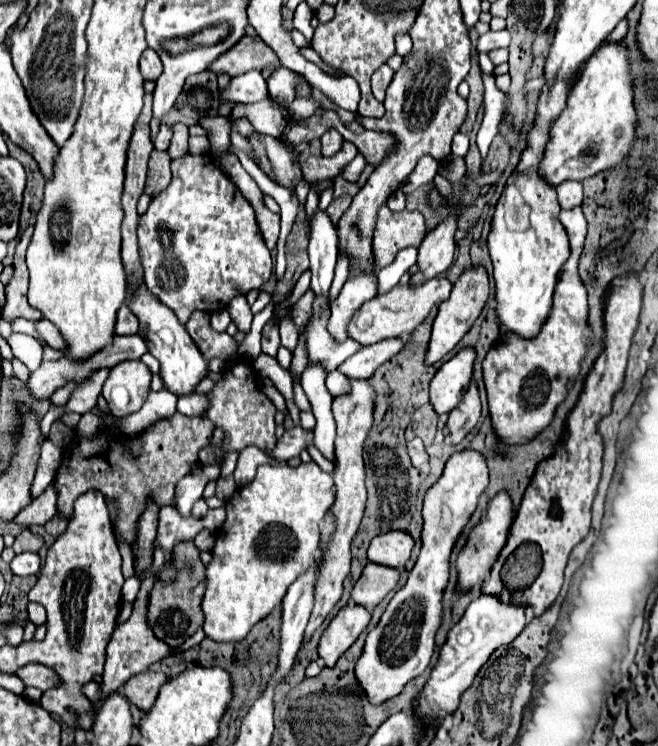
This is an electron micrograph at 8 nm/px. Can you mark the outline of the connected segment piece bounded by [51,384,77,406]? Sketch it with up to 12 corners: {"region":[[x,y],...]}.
{"region":[[67,384],[51,396],[53,406],[65,406],[77,384]]}

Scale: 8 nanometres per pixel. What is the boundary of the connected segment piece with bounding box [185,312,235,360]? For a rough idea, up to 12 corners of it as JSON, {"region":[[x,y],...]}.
{"region":[[193,312],[185,328],[207,360],[227,360],[235,340],[215,332],[207,312]]}

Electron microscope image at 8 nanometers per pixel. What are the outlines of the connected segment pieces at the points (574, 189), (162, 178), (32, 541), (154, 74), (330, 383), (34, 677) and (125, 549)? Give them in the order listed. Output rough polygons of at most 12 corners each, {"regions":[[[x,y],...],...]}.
{"regions":[[[567,180],[557,188],[559,206],[571,210],[581,206],[581,182]],[[153,150],[145,194],[159,196],[171,182],[169,154]],[[29,530],[15,538],[13,550],[35,552],[41,542]],[[147,48],[141,56],[141,74],[145,80],[161,76],[157,52]],[[338,369],[325,384],[333,398],[347,396],[351,382]],[[35,662],[15,674],[43,692],[61,684],[59,674]],[[125,542],[118,544],[125,579],[134,576],[132,549]]]}

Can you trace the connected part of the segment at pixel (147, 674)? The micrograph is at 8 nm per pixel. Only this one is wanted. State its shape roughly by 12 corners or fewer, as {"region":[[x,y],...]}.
{"region":[[145,670],[125,682],[123,694],[149,710],[167,676]]}

